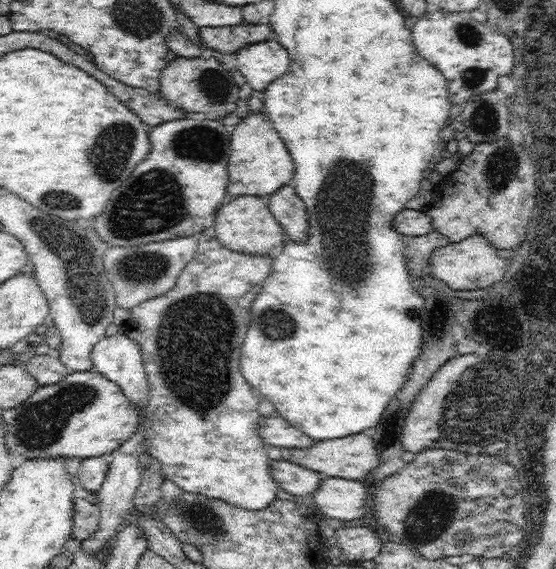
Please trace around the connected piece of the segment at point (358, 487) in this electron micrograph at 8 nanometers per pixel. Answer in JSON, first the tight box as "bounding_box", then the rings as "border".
{"bounding_box":[313,477,371,521],"border":[[[341,477],[326,478],[317,489],[313,506],[321,517],[346,521],[359,520],[367,505],[371,505],[365,481],[344,479]]]}

